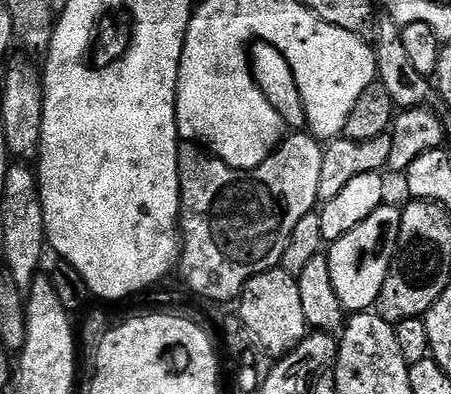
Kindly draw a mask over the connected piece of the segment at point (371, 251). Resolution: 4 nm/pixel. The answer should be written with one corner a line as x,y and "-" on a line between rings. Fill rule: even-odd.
384,204
368,216
352,232
348,232
340,240
336,240
328,250
330,271
332,272
332,288
336,288
336,296
340,300
343,311
366,312
377,303
380,292
384,288
384,280
388,276
390,262
394,258
394,250
398,246
400,236
401,209
396,205

